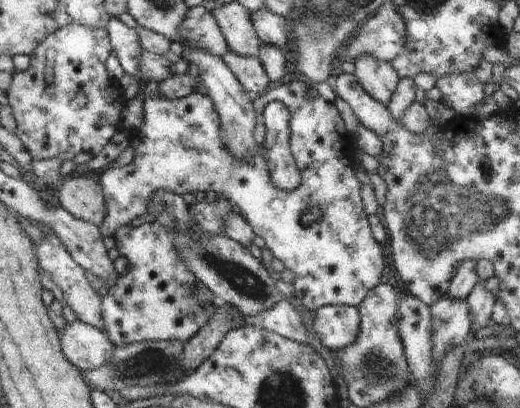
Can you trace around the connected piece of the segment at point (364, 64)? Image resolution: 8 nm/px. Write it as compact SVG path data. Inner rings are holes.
M368 54L357 57L353 62L356 64L354 74L359 77L363 88L387 107L401 80L396 68L391 62Z

